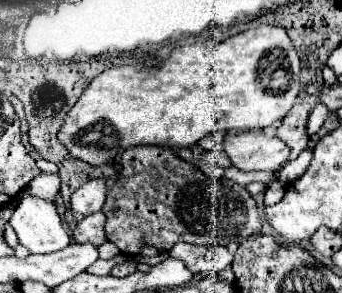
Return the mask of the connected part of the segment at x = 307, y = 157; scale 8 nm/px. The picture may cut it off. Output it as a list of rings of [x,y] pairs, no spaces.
[[[306,147],[299,156],[286,163],[279,171],[279,179],[286,183],[292,183],[303,175],[312,161],[312,147]]]

